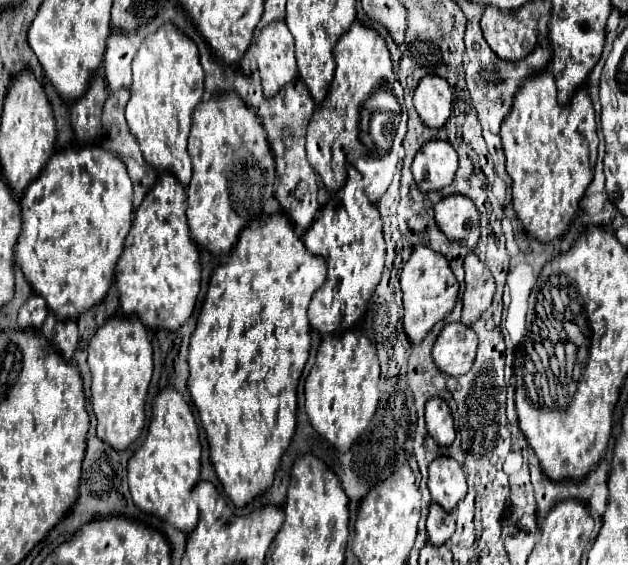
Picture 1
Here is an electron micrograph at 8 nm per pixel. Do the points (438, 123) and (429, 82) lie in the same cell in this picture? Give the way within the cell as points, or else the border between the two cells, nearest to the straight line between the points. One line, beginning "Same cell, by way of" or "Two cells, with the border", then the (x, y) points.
Same cell, by way of (432, 119)

